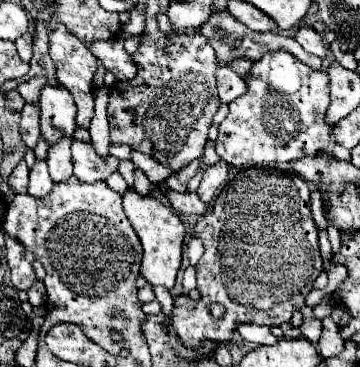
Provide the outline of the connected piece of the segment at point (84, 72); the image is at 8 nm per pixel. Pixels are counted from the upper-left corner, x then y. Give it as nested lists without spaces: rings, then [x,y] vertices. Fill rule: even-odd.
[[[60,23],[50,27],[50,57],[56,65],[56,79],[60,85],[64,85],[72,95],[74,101],[78,105],[78,115],[76,115],[76,125],[88,129],[90,127],[90,119],[92,119],[92,111],[94,111],[94,85],[92,85],[92,77],[96,73],[96,59],[94,55],[82,45],[82,41],[78,37],[74,37],[70,31],[66,31],[66,27],[62,27]]]

